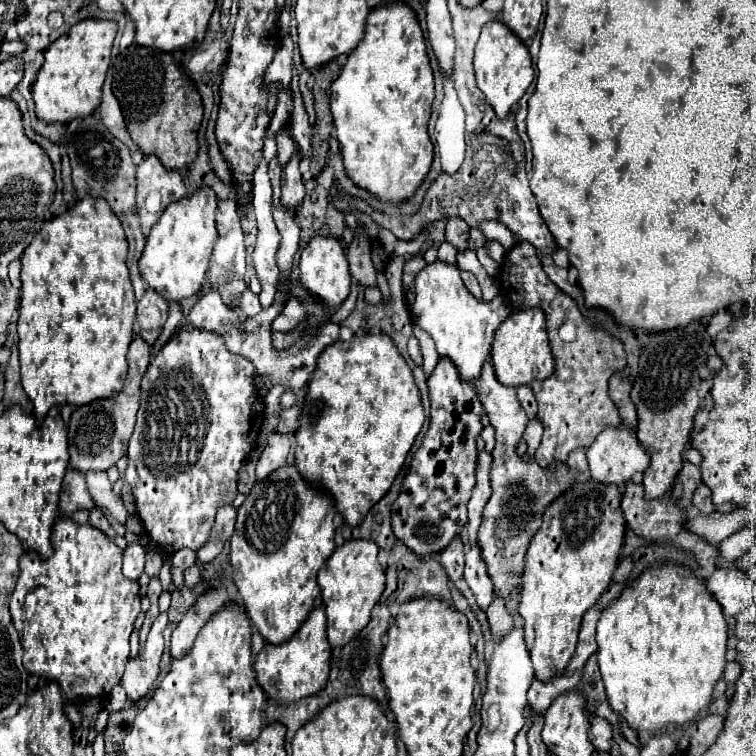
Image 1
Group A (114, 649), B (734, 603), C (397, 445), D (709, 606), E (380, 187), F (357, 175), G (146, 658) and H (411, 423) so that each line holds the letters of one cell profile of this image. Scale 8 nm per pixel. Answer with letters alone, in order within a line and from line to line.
A
B
C H
D
E F
G

